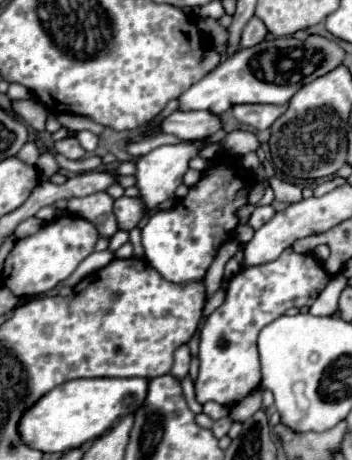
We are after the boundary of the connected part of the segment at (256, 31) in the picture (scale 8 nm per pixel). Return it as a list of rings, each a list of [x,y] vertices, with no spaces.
[[[251,17],[241,33],[241,47],[255,47],[257,43],[261,43],[265,39],[265,35],[267,35],[267,29],[261,23],[261,19]]]

